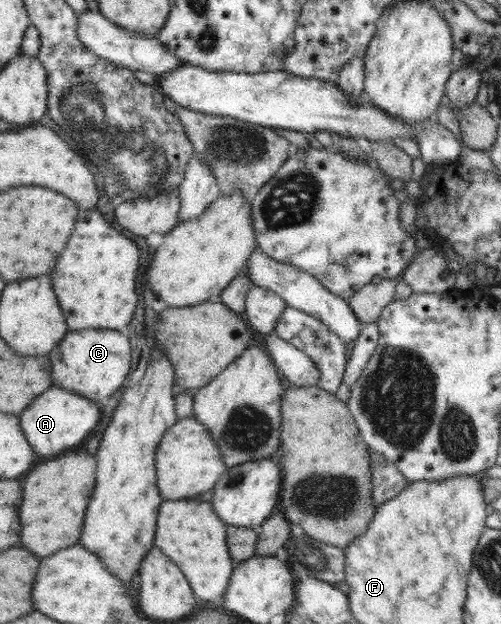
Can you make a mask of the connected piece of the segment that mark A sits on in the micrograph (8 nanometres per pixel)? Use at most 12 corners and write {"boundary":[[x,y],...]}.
{"boundary":[[51,386],[19,415],[39,457],[74,450],[101,406]]}

